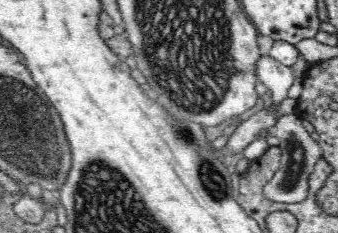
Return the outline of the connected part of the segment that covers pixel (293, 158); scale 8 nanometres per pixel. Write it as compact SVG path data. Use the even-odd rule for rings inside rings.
M295 113L279 117L274 125L273 134L278 138L282 155L279 168L264 185L264 196L281 204L300 203L308 195L308 179L314 173L316 163L322 158L322 148L302 126L302 119Z

